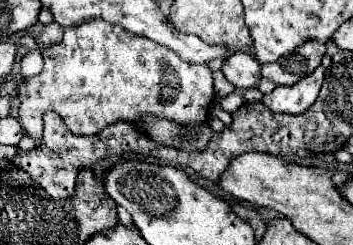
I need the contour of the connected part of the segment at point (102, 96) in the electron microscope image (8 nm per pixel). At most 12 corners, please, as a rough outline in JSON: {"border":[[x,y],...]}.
{"border":[[88,20],[20,80],[20,124],[206,122],[212,70]]}

